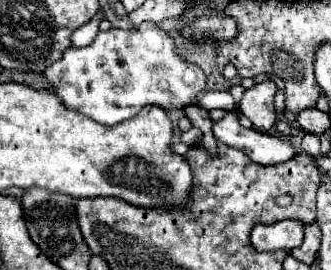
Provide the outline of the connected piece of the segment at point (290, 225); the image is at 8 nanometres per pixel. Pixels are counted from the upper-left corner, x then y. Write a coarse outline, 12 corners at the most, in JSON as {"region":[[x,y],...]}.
{"region":[[297,220],[257,224],[251,246],[275,252],[301,246],[303,224]]}

